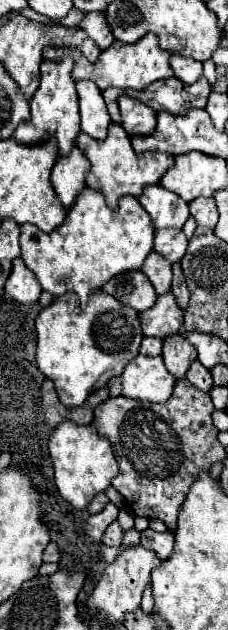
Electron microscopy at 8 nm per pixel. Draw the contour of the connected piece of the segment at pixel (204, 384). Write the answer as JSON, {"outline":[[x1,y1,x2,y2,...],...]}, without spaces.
{"outline":[[194,361,192,365,190,365,190,369,188,369,188,373,186,373,186,379,194,385,194,387,198,387,200,391,204,391,204,393,208,393,210,389,212,389,212,375,210,375,210,371,200,363,200,361]]}

